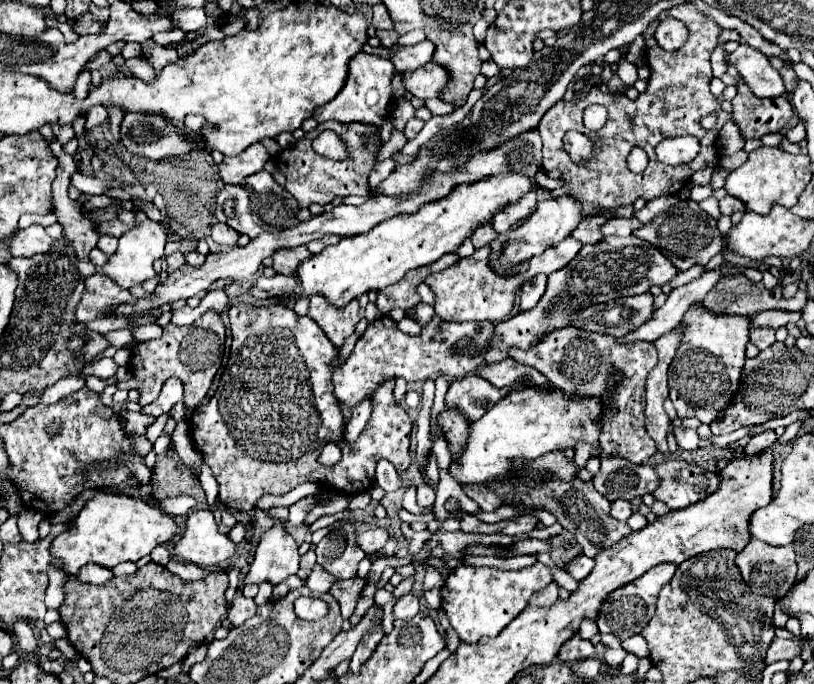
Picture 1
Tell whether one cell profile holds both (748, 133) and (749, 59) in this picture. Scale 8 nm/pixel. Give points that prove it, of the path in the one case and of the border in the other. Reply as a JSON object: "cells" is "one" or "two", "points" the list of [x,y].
{"cells":"two","points":[[739,77],[744,79],[747,87],[758,98],[770,99],[787,94]]}

